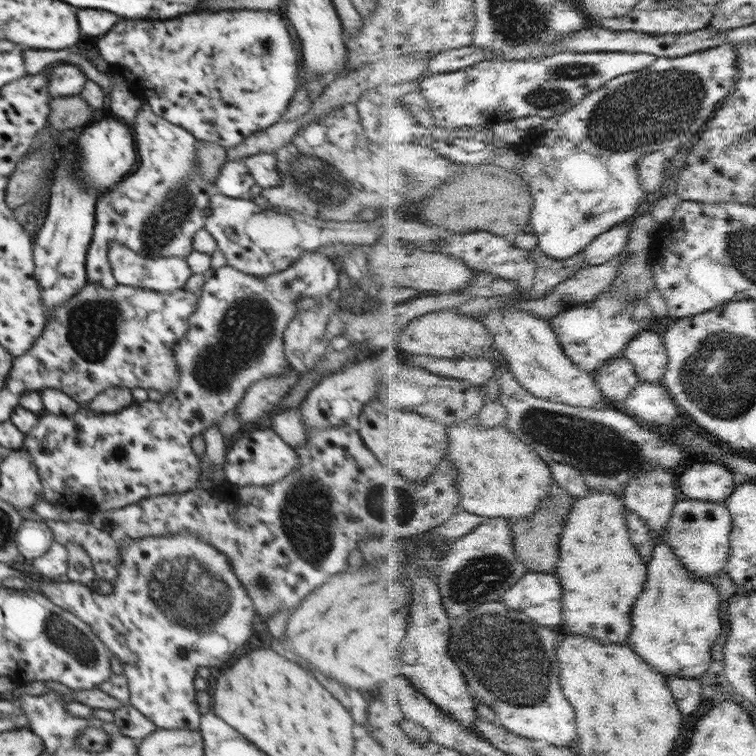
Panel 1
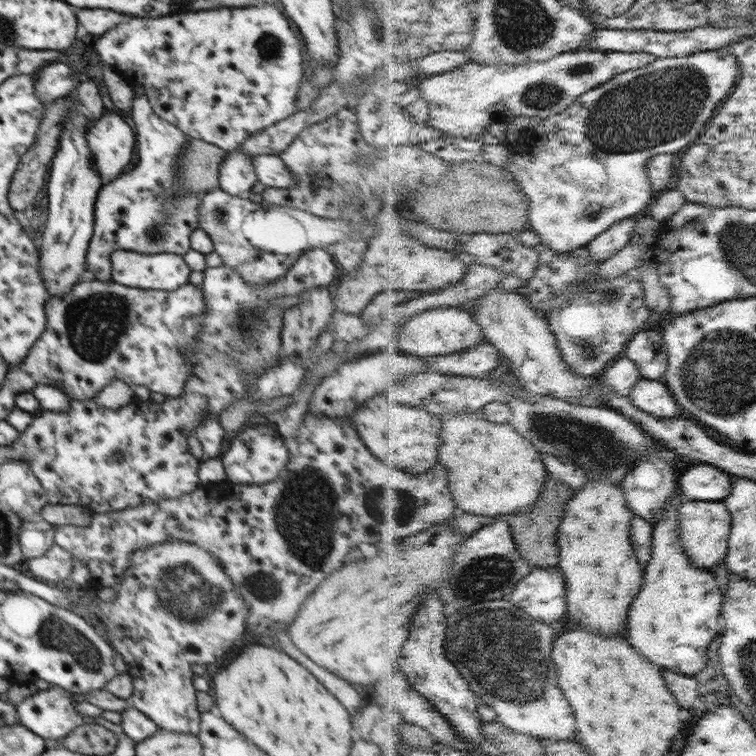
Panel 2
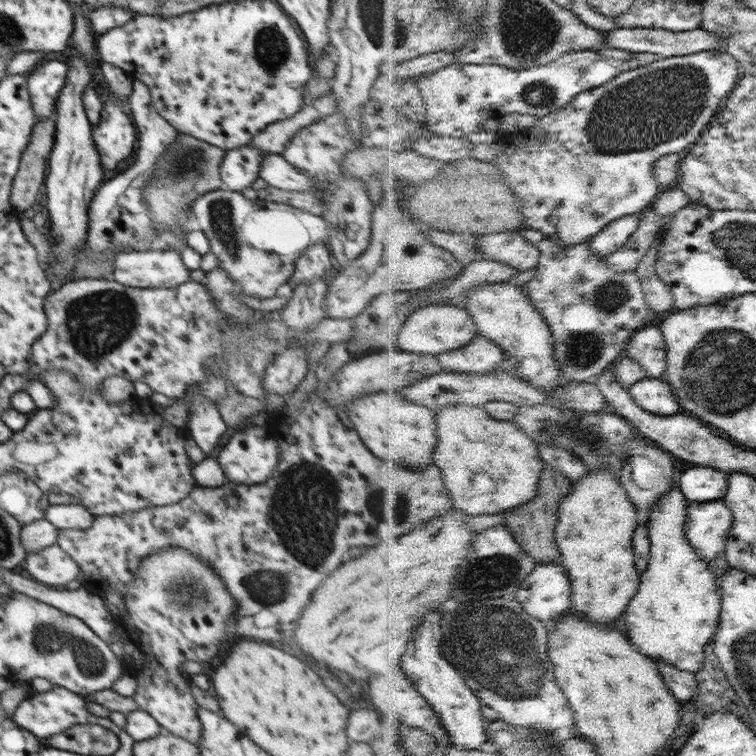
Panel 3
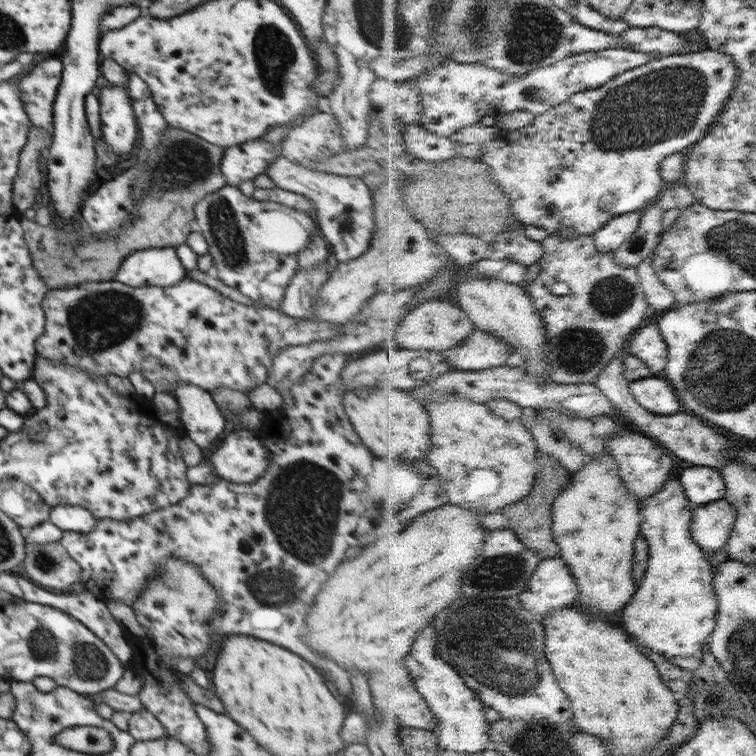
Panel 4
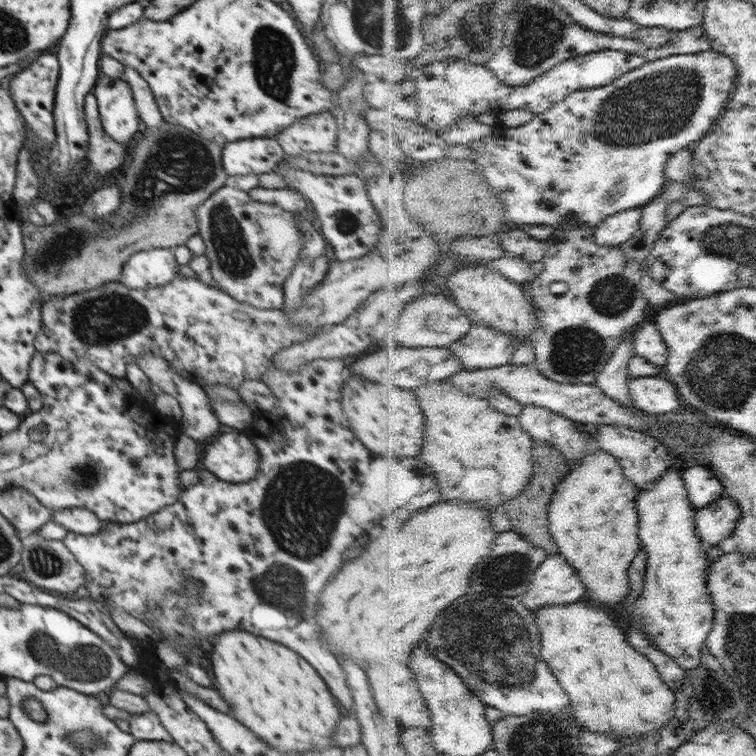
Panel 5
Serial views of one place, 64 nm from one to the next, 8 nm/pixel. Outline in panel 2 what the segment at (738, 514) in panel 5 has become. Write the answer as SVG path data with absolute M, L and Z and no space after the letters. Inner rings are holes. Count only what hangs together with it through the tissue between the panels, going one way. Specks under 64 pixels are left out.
M684 500L680 507L679 529L682 546L692 557L696 567L713 570L727 561L730 552L731 534L734 528L734 517L725 501L692 501Z

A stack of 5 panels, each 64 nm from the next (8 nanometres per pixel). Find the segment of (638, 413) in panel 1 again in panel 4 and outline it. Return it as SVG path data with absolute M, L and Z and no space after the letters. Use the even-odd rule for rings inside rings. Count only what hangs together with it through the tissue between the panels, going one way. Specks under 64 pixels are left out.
M652 376L631 383L636 400L649 411L673 415L685 411L683 400L669 379Z

